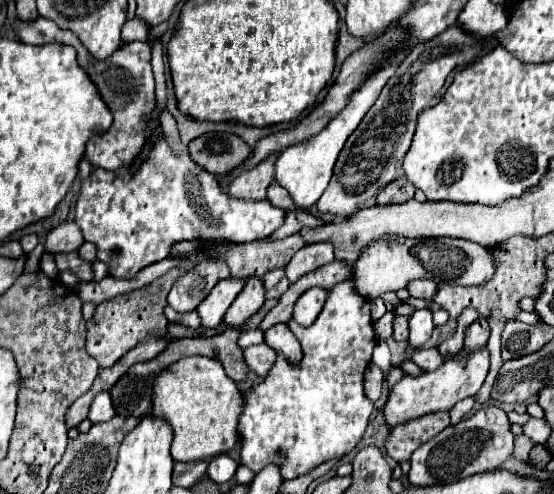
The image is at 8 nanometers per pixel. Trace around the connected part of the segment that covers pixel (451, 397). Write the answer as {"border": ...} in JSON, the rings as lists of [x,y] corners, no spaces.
{"border":[[[487,346],[479,350],[463,348],[463,360],[453,358],[439,366],[433,372],[421,374],[421,376],[403,376],[403,380],[391,390],[391,396],[385,404],[385,418],[389,426],[395,426],[399,422],[409,422],[415,418],[421,418],[423,414],[431,414],[437,410],[451,410],[457,402],[461,402],[467,396],[475,396],[481,388],[487,372],[489,372],[491,360]]]}

